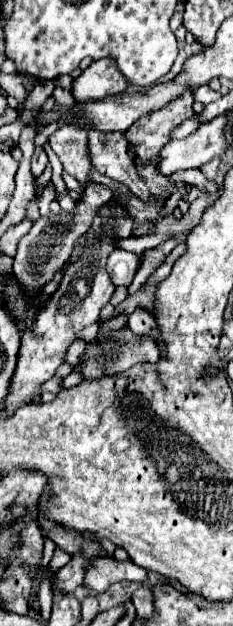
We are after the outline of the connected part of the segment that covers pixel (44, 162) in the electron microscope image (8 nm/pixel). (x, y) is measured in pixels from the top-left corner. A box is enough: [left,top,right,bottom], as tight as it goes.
[32,146,48,176]

